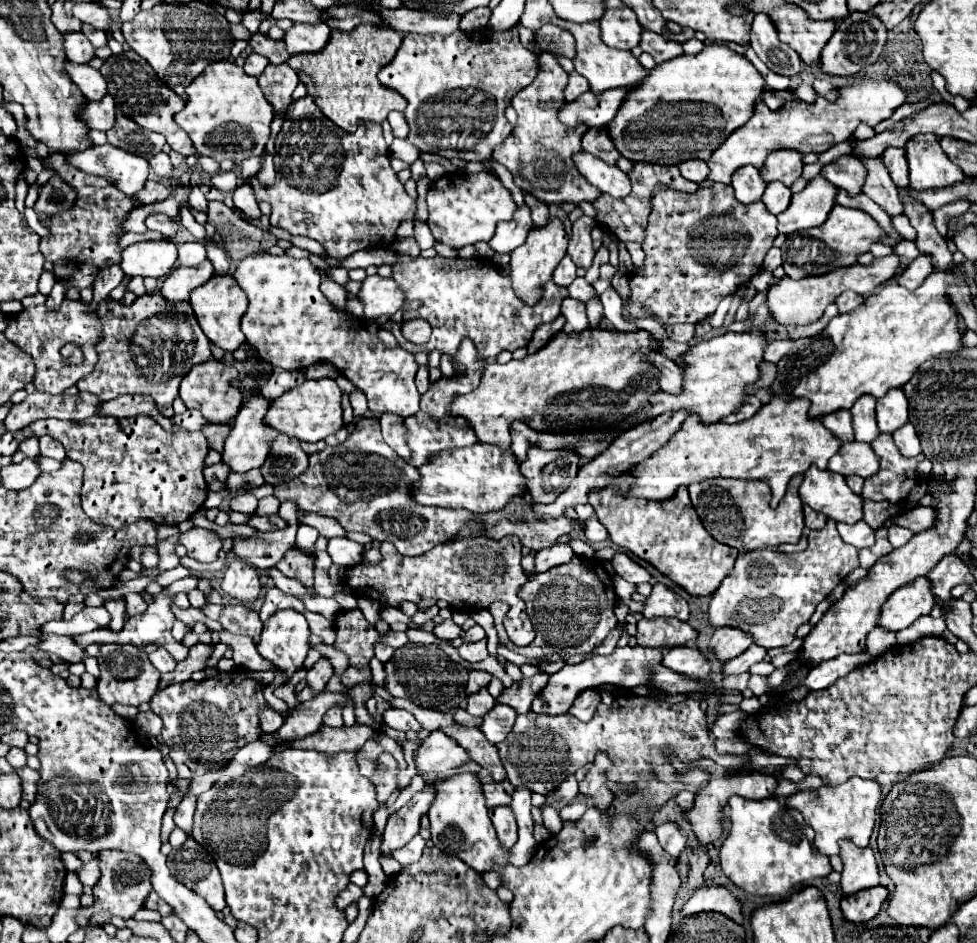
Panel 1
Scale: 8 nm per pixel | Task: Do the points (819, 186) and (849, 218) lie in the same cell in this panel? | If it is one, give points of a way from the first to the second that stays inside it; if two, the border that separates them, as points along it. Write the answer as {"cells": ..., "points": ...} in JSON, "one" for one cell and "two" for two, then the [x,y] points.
{"cells":"two","points":[[787,236],[801,230],[823,225],[826,219],[828,219],[830,211],[837,204]]}

